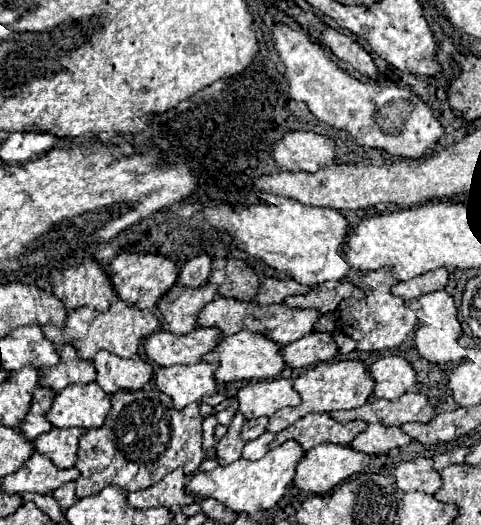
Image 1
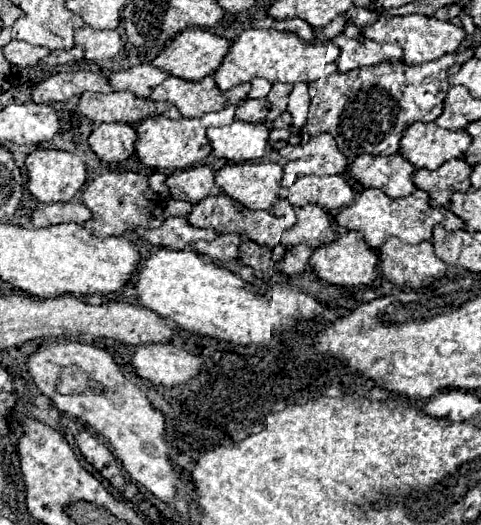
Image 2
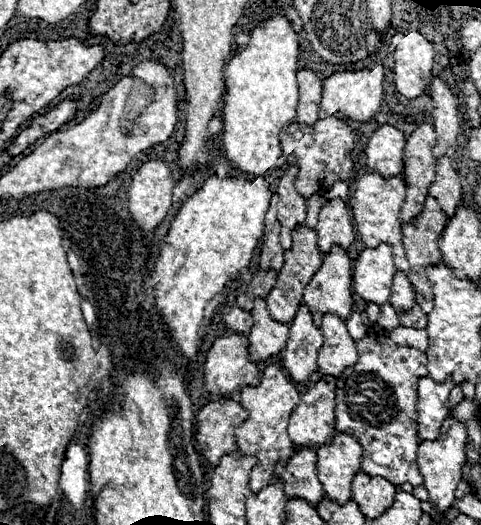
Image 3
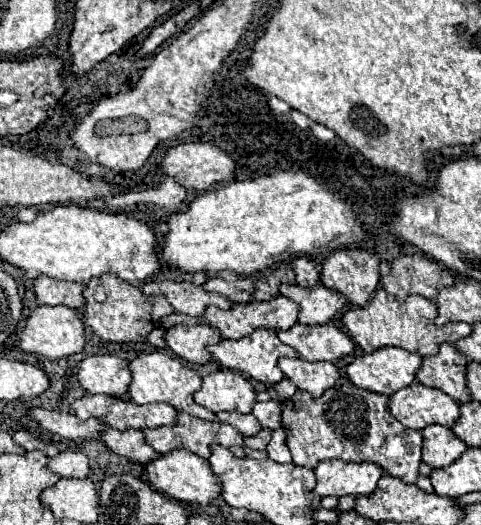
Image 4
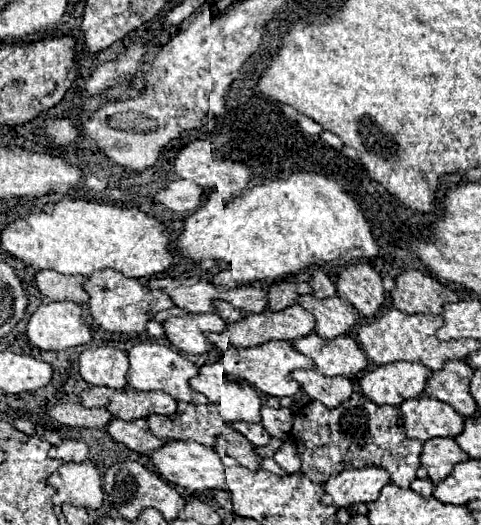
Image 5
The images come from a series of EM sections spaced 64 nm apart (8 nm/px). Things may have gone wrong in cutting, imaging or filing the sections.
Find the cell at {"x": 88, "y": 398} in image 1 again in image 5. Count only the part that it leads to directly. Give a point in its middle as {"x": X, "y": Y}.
{"x": 423, "y": 418}

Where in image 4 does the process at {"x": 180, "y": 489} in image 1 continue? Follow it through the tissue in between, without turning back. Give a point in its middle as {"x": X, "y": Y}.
{"x": 340, "y": 478}

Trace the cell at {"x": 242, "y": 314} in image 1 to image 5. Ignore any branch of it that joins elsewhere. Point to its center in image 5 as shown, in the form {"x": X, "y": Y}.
{"x": 295, "y": 322}

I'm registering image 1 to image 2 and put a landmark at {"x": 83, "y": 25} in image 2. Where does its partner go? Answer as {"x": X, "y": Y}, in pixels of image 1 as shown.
{"x": 433, "y": 490}

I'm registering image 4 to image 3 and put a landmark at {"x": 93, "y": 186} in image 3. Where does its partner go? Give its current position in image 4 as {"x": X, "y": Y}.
{"x": 196, "y": 105}

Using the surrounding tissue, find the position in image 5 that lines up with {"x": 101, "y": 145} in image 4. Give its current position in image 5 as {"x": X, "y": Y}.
{"x": 102, "y": 138}

